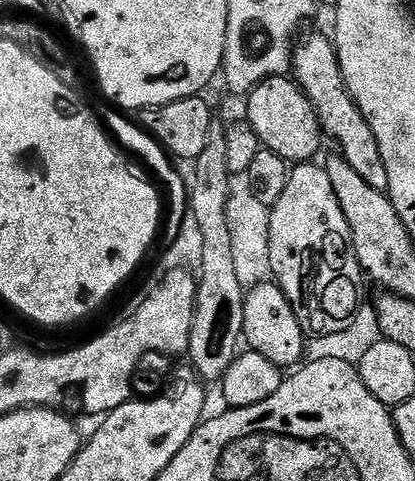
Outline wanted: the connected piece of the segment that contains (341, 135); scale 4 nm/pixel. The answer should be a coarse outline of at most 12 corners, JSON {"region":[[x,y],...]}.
{"region":[[307,33],[292,76],[322,134],[375,191],[389,187],[375,131],[347,91],[337,46]]}

